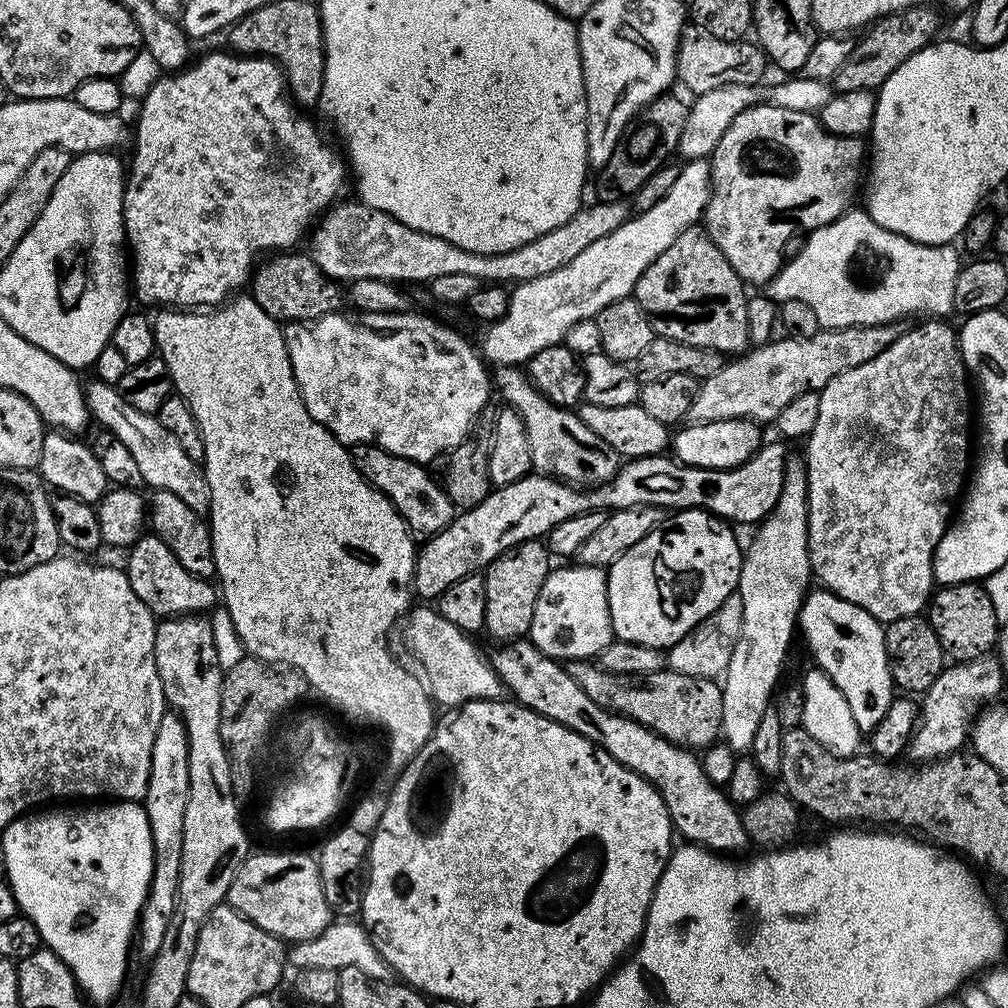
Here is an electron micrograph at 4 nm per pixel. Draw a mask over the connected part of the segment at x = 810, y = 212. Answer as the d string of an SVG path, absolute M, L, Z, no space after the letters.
M756 104L742 110L731 122L710 155L710 163L712 193L706 209L706 231L745 285L764 286L785 263L784 247L791 242L795 232L813 232L815 228L834 222L853 207L856 187L862 184L866 144L858 136L828 132L811 111L800 112L777 104Z

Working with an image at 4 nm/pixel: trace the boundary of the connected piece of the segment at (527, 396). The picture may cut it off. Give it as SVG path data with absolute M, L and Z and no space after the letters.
M497 365L492 372L492 384L505 399L504 402L522 418L527 448L537 473L555 476L556 479L583 488L592 488L612 479L619 468L620 457L582 422L579 413L551 403L537 391L527 373L515 365Z

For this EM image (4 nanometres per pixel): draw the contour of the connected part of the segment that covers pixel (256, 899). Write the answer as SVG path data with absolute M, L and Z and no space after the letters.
M260 852L257 856L256 853L249 855L230 886L226 903L238 910L238 914L254 922L254 926L262 926L262 930L285 942L312 940L322 934L334 920L334 913L329 908L326 894L323 892L319 859L315 855L307 856L304 852Z

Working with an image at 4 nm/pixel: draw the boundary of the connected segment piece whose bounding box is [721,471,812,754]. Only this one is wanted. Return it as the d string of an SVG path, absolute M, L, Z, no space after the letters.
M789 471L782 494L745 547L739 570L738 595L742 600L741 632L722 678L723 741L733 752L751 751L754 735L769 711L770 694L780 676L798 626L801 603L812 580L808 546L808 478L803 471Z

